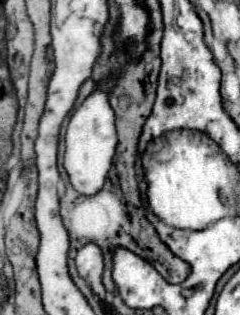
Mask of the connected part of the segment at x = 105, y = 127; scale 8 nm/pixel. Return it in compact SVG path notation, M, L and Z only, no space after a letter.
M116 74L104 82L100 82L98 92L90 94L84 104L72 114L66 130L66 150L64 150L64 168L70 176L70 184L80 194L96 194L108 176L112 166L112 158L116 152L116 128L114 128L114 112L108 104L108 90L114 84Z

